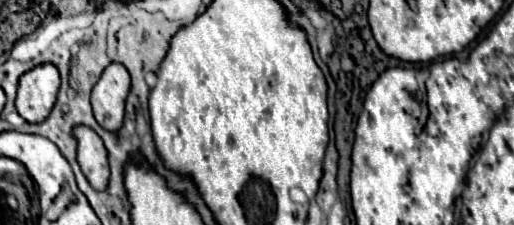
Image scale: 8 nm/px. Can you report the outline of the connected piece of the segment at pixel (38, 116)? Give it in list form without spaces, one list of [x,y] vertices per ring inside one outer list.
[[[41,64],[19,80],[19,90],[17,90],[17,112],[21,114],[23,120],[37,124],[43,122],[57,100],[59,92],[59,70],[51,64]]]

